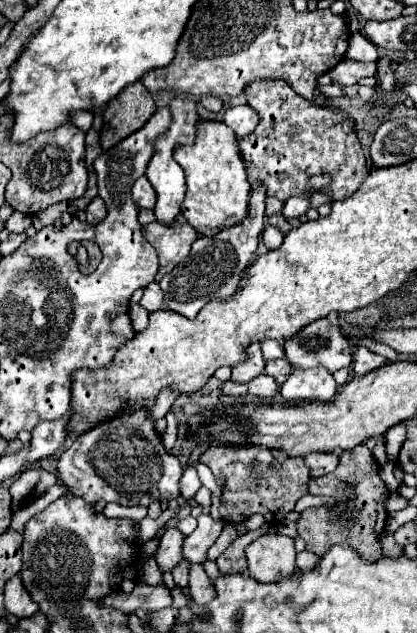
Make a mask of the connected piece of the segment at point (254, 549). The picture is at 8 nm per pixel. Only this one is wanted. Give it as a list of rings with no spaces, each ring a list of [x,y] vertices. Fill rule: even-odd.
[[[261,535],[245,549],[249,575],[263,583],[273,583],[295,571],[295,541],[285,535]]]

